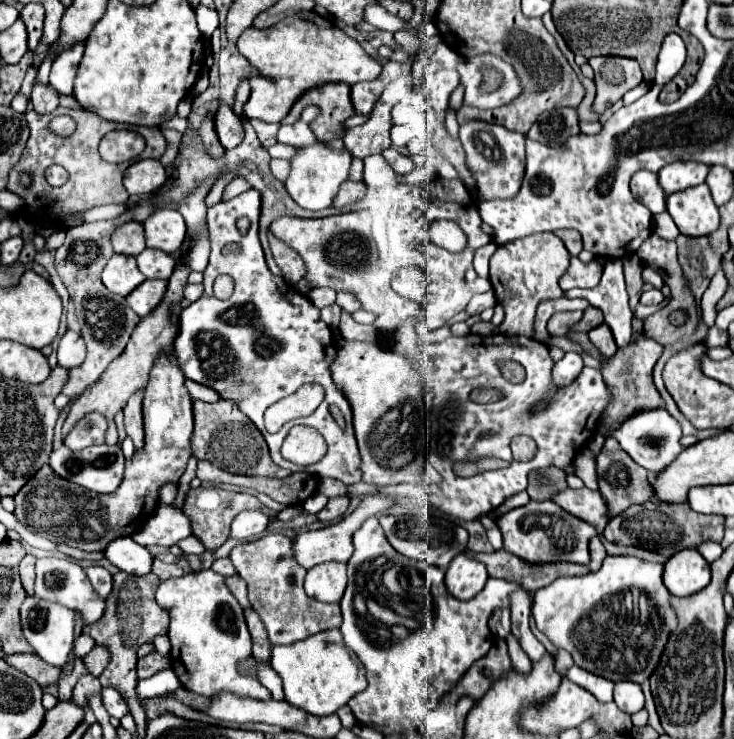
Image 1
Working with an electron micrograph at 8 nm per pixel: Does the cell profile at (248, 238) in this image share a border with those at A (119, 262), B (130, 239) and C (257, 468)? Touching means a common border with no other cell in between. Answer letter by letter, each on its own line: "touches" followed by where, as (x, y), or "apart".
A: apart
B: apart
C: touches (260, 432)

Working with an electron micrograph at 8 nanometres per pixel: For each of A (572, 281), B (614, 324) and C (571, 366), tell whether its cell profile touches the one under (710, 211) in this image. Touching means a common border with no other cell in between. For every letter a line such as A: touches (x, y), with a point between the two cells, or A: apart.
A: apart
B: apart
C: apart

